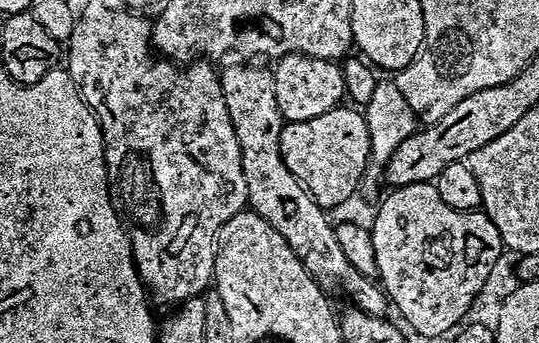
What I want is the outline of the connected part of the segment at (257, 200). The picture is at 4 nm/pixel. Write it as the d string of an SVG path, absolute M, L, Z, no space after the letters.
M243 63L247 65L227 65L221 69L219 73L219 82L221 83L221 91L225 95L225 107L229 107L229 119L233 119L233 131L237 131L237 143L241 147L241 167L245 171L245 187L247 188L247 205L250 212L261 215L261 219L265 219L265 223L269 223L269 227L273 227L273 231L277 231L277 235L281 235L281 239L285 239L285 243L289 243L289 247L293 251L293 255L297 255L297 259L305 266L311 273L312 277L324 287L336 285L345 296L348 297L350 304L356 309L365 311L374 317L383 317L386 314L386 309L389 309L389 298L382 288L372 278L361 275L361 271L357 271L357 267L353 267L353 263L349 263L349 259L345 259L345 251L341 251L341 243L337 243L337 235L335 234L335 225L330 221L328 214L325 210L318 205L309 194L307 188L300 183L293 175L293 171L289 171L289 167L285 167L285 159L281 159L281 131L285 124L283 116L281 115L281 107L277 107L277 90L273 88L273 79L275 78L274 72L270 68L267 69L254 69L254 64Z

